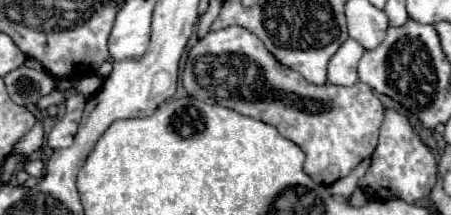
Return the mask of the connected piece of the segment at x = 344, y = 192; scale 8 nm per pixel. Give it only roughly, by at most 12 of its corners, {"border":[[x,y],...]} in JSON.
{"border":[[369,160],[361,162],[349,176],[329,186],[333,196],[351,198],[357,180],[365,174]]}

